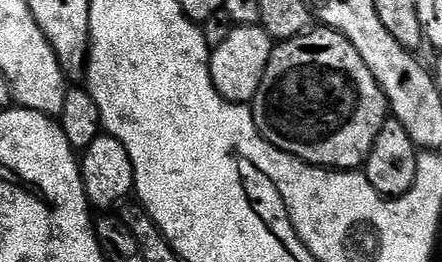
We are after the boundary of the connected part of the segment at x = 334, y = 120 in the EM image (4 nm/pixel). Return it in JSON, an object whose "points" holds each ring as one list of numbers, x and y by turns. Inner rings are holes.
{"points":[[324,25,314,26,299,37,280,40,267,61,267,73,259,85,259,93,251,104,255,125,259,133,275,149,313,167,327,167,330,171,355,171,365,166,365,158,379,137,386,119,390,118,389,103,385,100,383,89,375,81,371,69,363,65,363,57,337,31]]}

